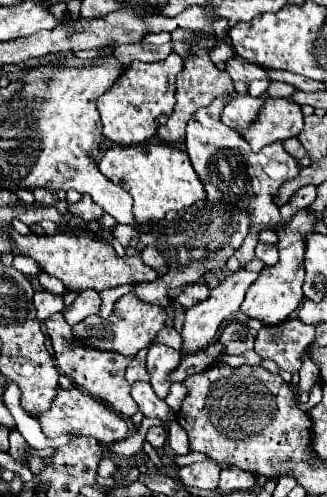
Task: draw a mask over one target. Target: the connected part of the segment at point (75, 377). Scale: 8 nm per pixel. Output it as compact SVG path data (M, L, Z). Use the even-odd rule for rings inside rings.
M62 313L52 315L48 321L44 321L44 325L46 325L46 331L50 331L50 341L52 341L52 347L54 347L54 357L58 361L60 371L78 389L84 389L86 393L92 393L92 397L98 397L110 409L114 409L116 413L120 413L124 417L132 417L138 411L136 401L130 397L130 385L128 385L128 381L124 377L130 357L126 357L122 353L116 353L116 351L92 349L92 347L76 341L72 327L64 321Z

